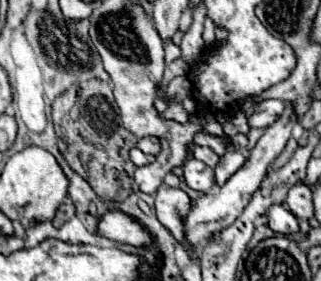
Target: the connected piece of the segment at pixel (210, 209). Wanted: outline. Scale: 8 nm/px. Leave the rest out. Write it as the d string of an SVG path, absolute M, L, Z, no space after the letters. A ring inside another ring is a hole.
M286 103L286 109L282 113L282 117L270 125L266 129L266 133L260 137L260 141L256 143L256 147L250 151L250 157L246 159L246 163L222 185L222 187L216 187L214 191L216 193L206 193L202 197L198 197L194 201L194 205L190 207L188 215L182 219L182 225L186 227L186 247L196 253L198 247L200 247L200 239L210 239L214 233L226 229L228 225L232 225L236 221L236 217L244 211L244 207L250 203L250 197L252 193L260 187L264 175L268 173L268 167L270 163L282 153L286 141L290 139L290 133L292 133L292 127L296 125L296 117L294 117L294 111L292 111L292 105Z

